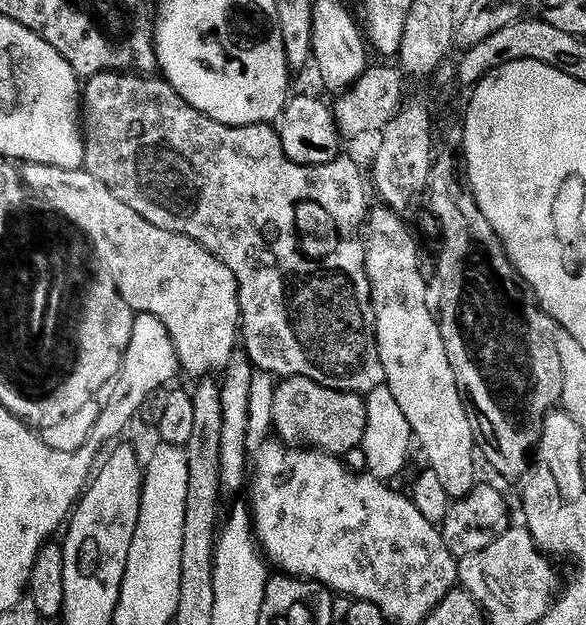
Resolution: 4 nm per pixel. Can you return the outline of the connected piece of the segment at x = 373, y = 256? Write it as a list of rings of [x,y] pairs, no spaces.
[[[385,205],[371,210],[368,215],[369,235],[366,240],[366,272],[370,282],[370,300],[374,310],[374,336],[378,342],[380,361],[384,361],[387,387],[400,405],[401,412],[408,419],[417,446],[422,446],[428,467],[440,477],[448,497],[453,501],[472,493],[478,471],[474,468],[476,440],[472,416],[466,410],[462,390],[456,385],[456,373],[448,361],[448,349],[444,349],[444,337],[439,320],[436,318],[432,299],[426,296],[426,279],[418,264],[418,243],[402,224],[403,216]]]

